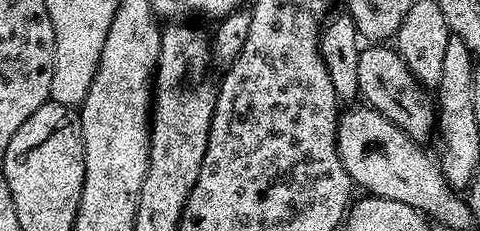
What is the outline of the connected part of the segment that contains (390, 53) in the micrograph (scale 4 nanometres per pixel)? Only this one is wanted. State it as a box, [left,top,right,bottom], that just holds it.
[357,44,437,144]

